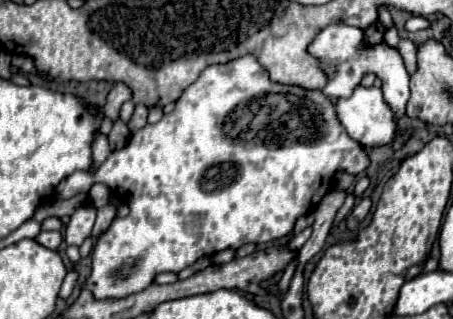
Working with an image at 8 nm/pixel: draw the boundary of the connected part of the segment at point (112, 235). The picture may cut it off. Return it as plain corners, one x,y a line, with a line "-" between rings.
251,54
241,56
237,60
231,60
227,64
207,66
201,72
201,76
197,78
197,82
193,82
183,92
183,96
175,102
175,108
169,114
165,114
157,124
147,124
145,128
133,132
129,136
127,144
121,150
111,152
109,158
95,172
97,182
109,182
107,186
111,188
111,192
115,192
119,198
127,198
129,214
125,218
115,218
113,224
107,228
107,232
103,232
99,236
99,240
91,252
93,268
91,268
91,276
85,282
85,289
93,294
95,300
121,300
121,298
127,298
127,296
137,294
137,292
145,290
147,286
151,286
157,274
181,272
183,268
191,266
195,260
199,260
203,256
213,256
215,252
225,250
225,248
237,250
247,242
261,244
261,242
271,242
271,240
283,238
283,236
291,234
297,218
313,212
317,208
317,204
321,202
321,198
333,190
333,178
337,172
347,172
347,174
357,176
357,174
365,172
369,168
369,164
371,164
369,154
363,150
363,146
359,142
349,138
349,134
345,132
343,124
337,118
335,104
323,92
271,82
267,70

